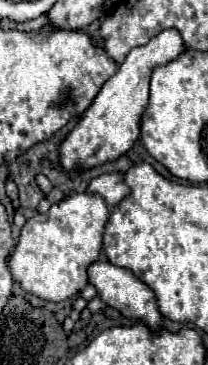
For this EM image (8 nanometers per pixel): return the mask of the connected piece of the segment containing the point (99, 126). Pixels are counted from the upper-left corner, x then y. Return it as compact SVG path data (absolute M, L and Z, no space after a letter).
M168 29L152 37L146 45L134 47L126 61L118 67L118 71L104 83L92 105L86 109L86 113L80 115L76 127L60 141L58 145L58 165L64 173L82 171L106 165L122 157L138 139L140 135L140 117L148 103L148 89L150 89L150 77L154 71L154 65L168 63L170 59L176 59L184 51L184 43L178 35L178 31Z

